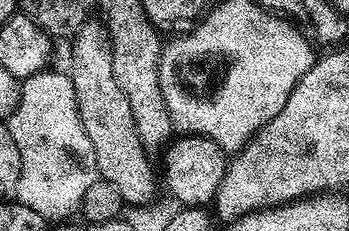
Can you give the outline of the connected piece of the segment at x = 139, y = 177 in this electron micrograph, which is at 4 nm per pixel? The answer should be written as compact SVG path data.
M99 20L87 21L75 34L70 46L71 54L75 57L75 67L69 70L71 83L77 96L77 108L85 136L89 136L89 144L93 144L93 156L97 160L100 179L113 184L128 207L147 206L155 198L157 170L151 167L148 147L141 136L137 136L133 108L129 108L125 92L121 92L117 80L113 80L113 56L107 27Z

